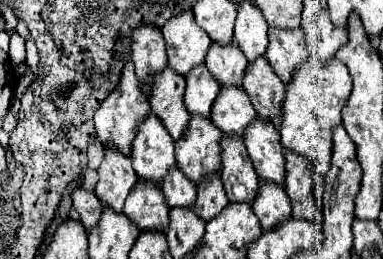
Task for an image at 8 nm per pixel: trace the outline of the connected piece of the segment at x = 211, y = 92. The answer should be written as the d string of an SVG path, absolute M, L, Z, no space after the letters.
M205 65L193 69L187 77L187 91L185 91L185 107L191 115L199 115L211 119L211 107L217 99L219 87L217 81L209 75Z

